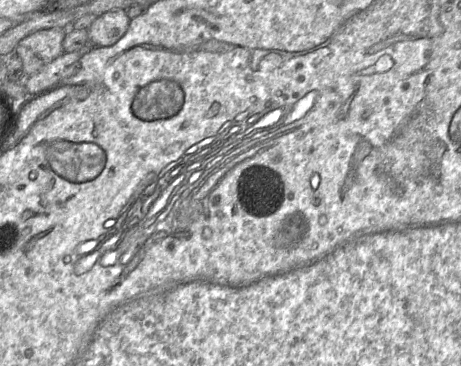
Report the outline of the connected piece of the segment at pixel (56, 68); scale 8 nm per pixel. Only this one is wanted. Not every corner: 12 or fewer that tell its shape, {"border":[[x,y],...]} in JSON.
{"border":[[79,52],[63,53],[26,77],[28,96],[35,96],[80,69]]}

